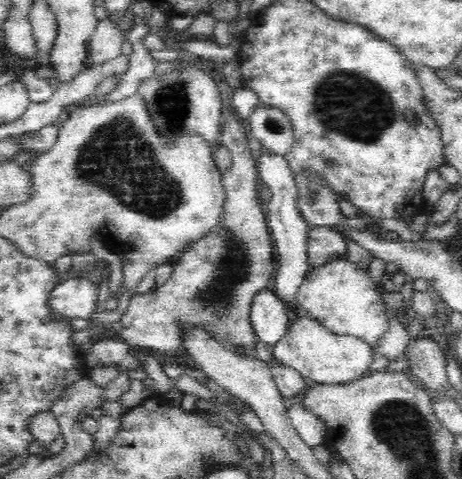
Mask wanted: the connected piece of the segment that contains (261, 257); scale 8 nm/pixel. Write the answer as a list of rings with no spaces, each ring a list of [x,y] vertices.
[[[232,104],[227,106],[228,118],[223,114],[221,135],[218,146],[224,146],[233,157],[232,170],[223,175],[222,184],[226,191],[224,222],[208,234],[208,238],[202,238],[191,244],[191,247],[179,254],[177,265],[171,277],[162,285],[157,286],[148,293],[136,294],[130,301],[128,310],[119,320],[123,326],[120,332],[122,341],[129,345],[147,346],[156,350],[159,354],[167,352],[168,355],[184,354],[184,347],[180,343],[180,324],[200,326],[216,339],[228,347],[233,347],[237,354],[247,354],[251,358],[255,356],[257,344],[256,333],[250,323],[250,306],[254,296],[260,290],[270,287],[274,277],[276,266],[276,253],[274,243],[267,226],[266,208],[259,199],[259,171],[257,159],[254,159],[250,136],[245,122]]]

